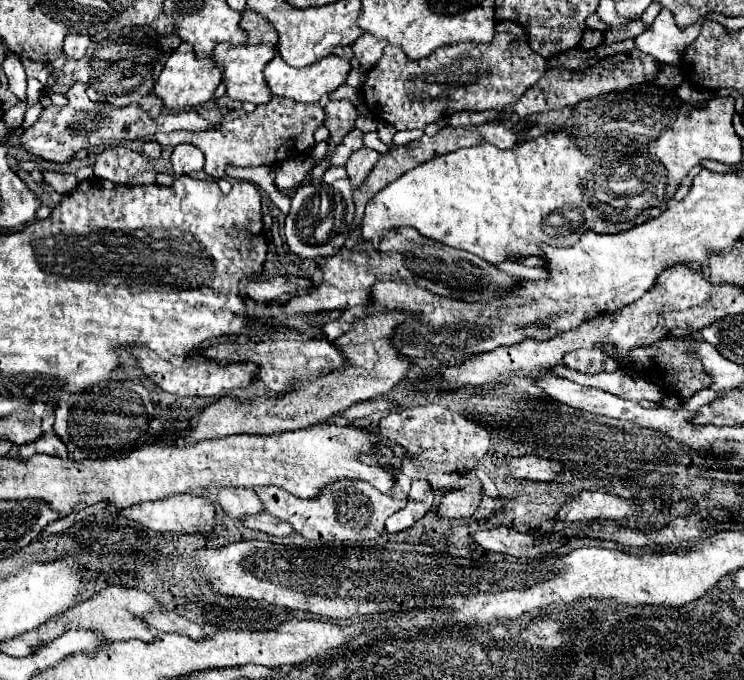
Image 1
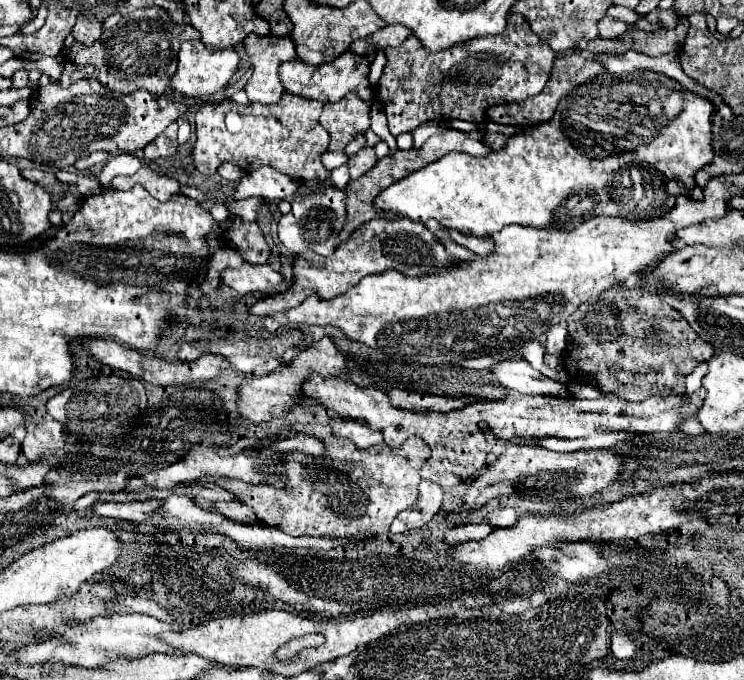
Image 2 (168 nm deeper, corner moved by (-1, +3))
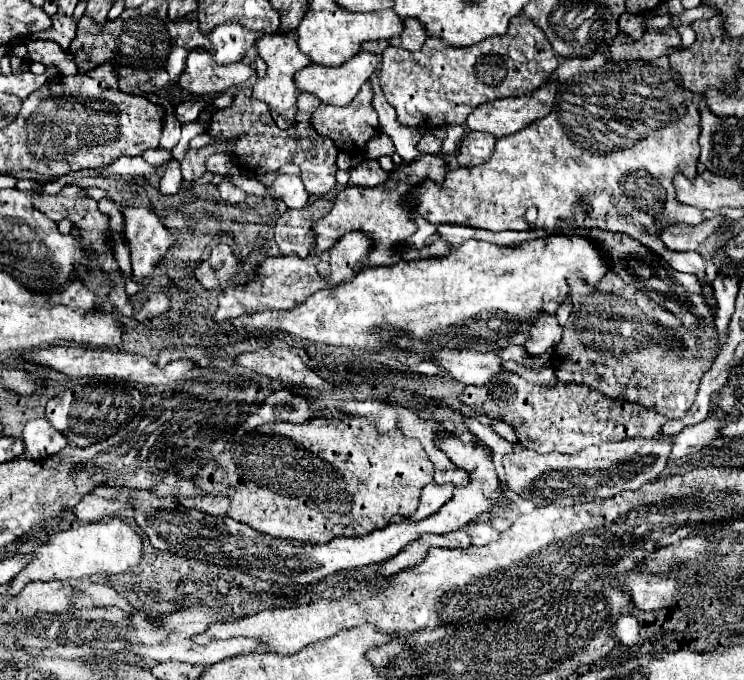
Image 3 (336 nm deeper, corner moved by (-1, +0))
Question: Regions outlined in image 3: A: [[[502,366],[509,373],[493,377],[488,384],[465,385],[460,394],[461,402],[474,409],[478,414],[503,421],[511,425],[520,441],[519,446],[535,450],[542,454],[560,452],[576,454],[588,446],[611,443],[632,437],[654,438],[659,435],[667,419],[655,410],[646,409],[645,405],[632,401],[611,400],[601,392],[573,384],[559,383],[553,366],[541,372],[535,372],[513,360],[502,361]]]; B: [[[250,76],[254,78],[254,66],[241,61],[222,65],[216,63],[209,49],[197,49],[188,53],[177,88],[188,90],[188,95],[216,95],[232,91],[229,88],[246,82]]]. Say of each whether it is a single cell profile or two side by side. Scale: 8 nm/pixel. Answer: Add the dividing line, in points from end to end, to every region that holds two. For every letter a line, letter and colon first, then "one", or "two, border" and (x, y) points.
A: two, border (509, 373), (515, 371), (524, 379), (540, 385), (550, 386), (558, 383)
B: one

